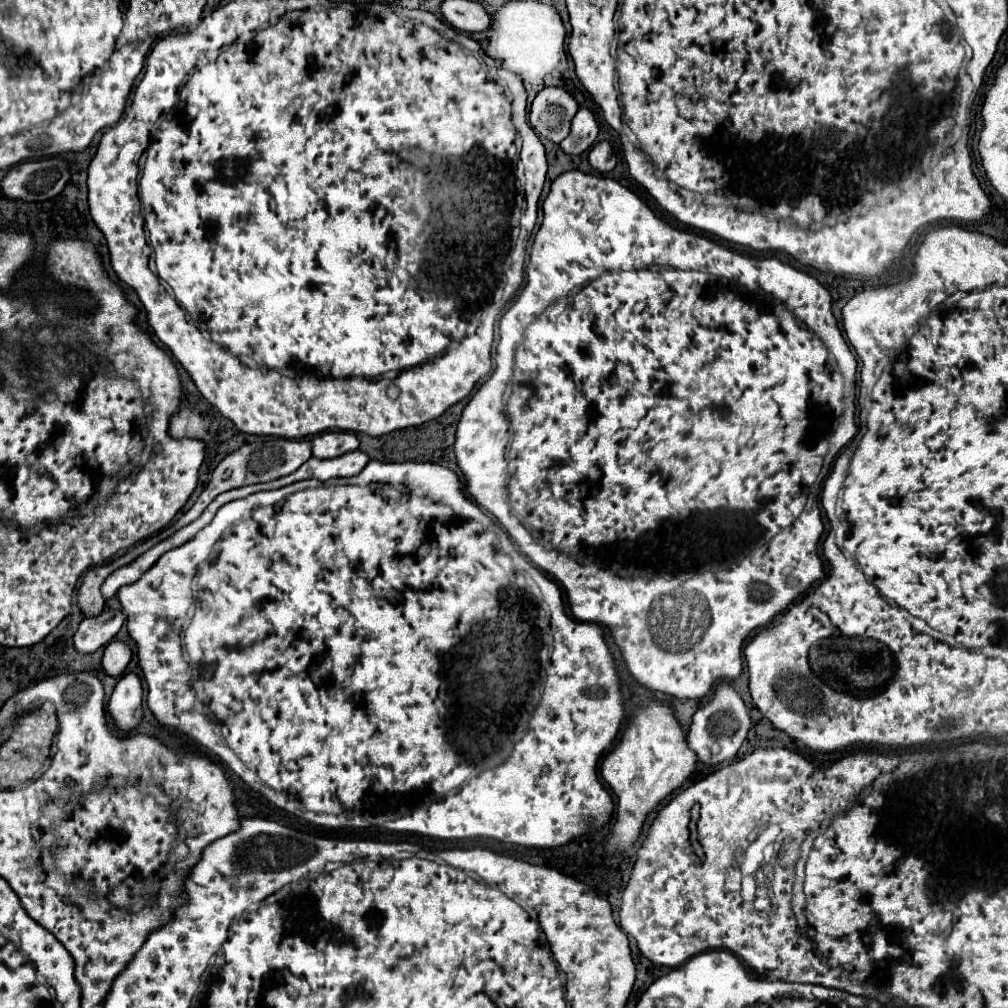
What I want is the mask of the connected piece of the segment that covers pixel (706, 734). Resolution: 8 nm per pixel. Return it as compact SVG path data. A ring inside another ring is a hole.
M718 682L714 686L714 696L702 708L696 710L692 718L692 726L688 730L688 746L696 752L698 760L704 764L718 764L736 756L738 748L742 746L748 730L750 730L750 712L744 704L742 696L730 686L730 682ZM712 744L718 744L718 752L712 754Z

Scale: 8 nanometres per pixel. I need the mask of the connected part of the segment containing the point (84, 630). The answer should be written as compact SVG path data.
M116 610L114 616L110 620L106 620L102 626L100 624L90 624L90 618L84 618L74 634L74 646L78 652L88 654L88 652L96 652L98 648L106 646L120 630L120 626L124 624L124 612Z

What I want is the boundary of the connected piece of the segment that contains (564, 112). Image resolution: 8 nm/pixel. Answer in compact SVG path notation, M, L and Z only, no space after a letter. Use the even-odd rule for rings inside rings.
M544 88L536 94L530 106L530 124L532 128L552 140L562 142L570 132L570 122L578 110L576 100L562 88Z

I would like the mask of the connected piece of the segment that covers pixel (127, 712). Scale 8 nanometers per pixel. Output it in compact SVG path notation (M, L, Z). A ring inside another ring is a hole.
M126 672L108 702L108 712L114 718L116 726L124 732L134 730L142 720L142 684L138 674Z

